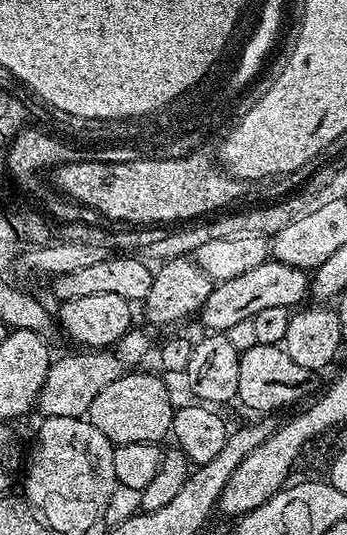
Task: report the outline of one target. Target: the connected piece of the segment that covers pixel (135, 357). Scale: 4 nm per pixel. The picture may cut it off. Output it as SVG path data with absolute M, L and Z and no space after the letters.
M130 328L122 337L120 337L120 341L118 343L118 348L92 348L89 349L87 352L80 352L84 354L64 354L61 356L61 358L57 357L55 361L53 361L53 364L50 369L46 372L46 380L42 384L42 388L40 389L40 395L36 397L36 405L35 409L37 411L41 410L41 415L43 415L44 418L50 418L50 417L76 417L76 418L84 418L85 415L87 415L88 409L90 408L90 404L94 404L94 396L98 396L98 392L102 392L102 388L107 388L110 384L114 384L114 380L118 380L121 378L124 374L130 374L133 373L137 369L136 366L139 364L140 361L143 360L144 357L148 354L148 349L151 348L152 342L150 339L148 339L148 334L144 330L136 330L137 328Z

